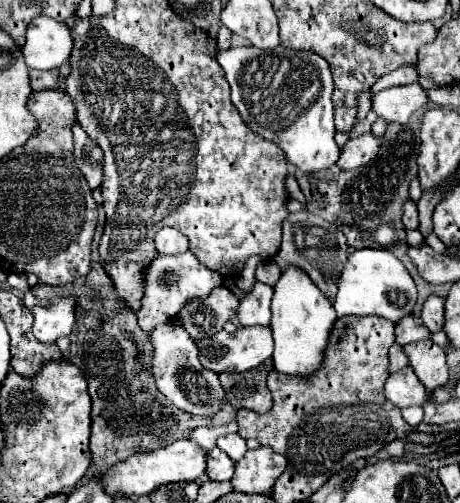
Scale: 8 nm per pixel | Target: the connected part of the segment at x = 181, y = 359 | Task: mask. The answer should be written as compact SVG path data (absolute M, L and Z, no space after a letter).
M162 324L152 334L150 340L154 344L154 378L158 390L180 410L196 414L196 416L210 416L222 410L224 402L224 388L218 380L218 374L206 370L198 360L198 348L192 342L190 334L178 324Z

